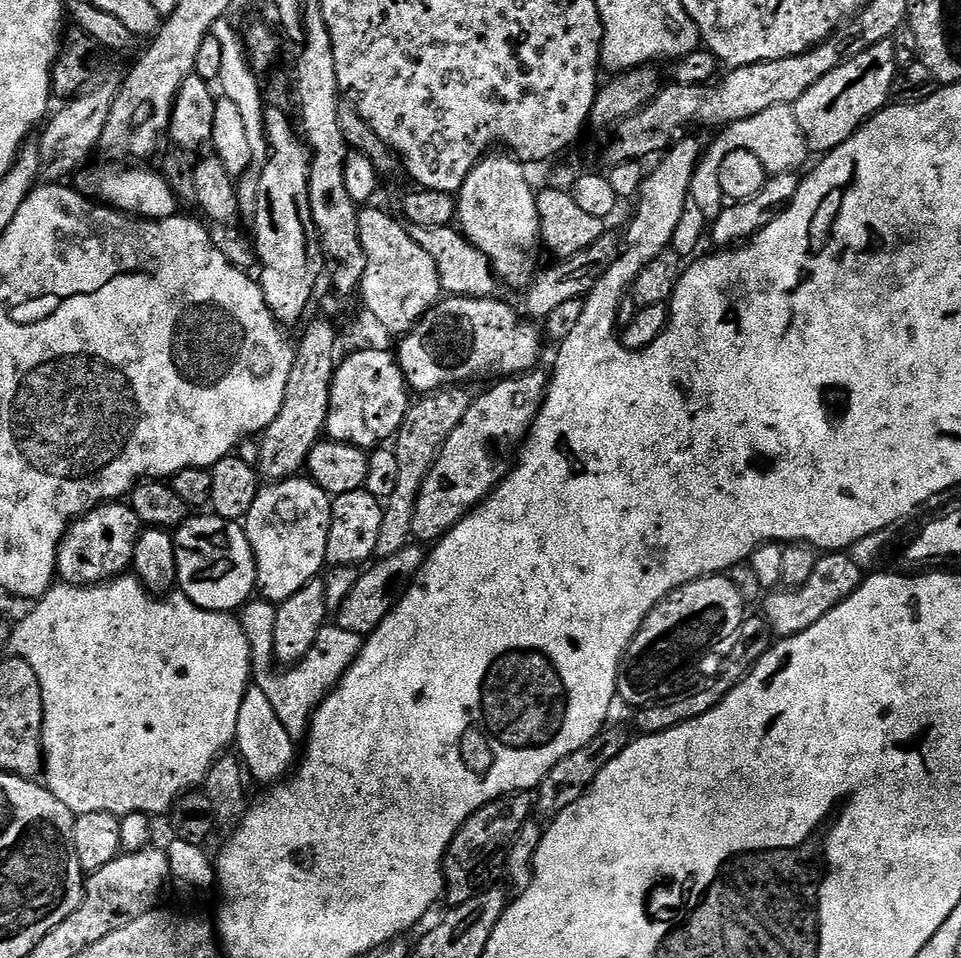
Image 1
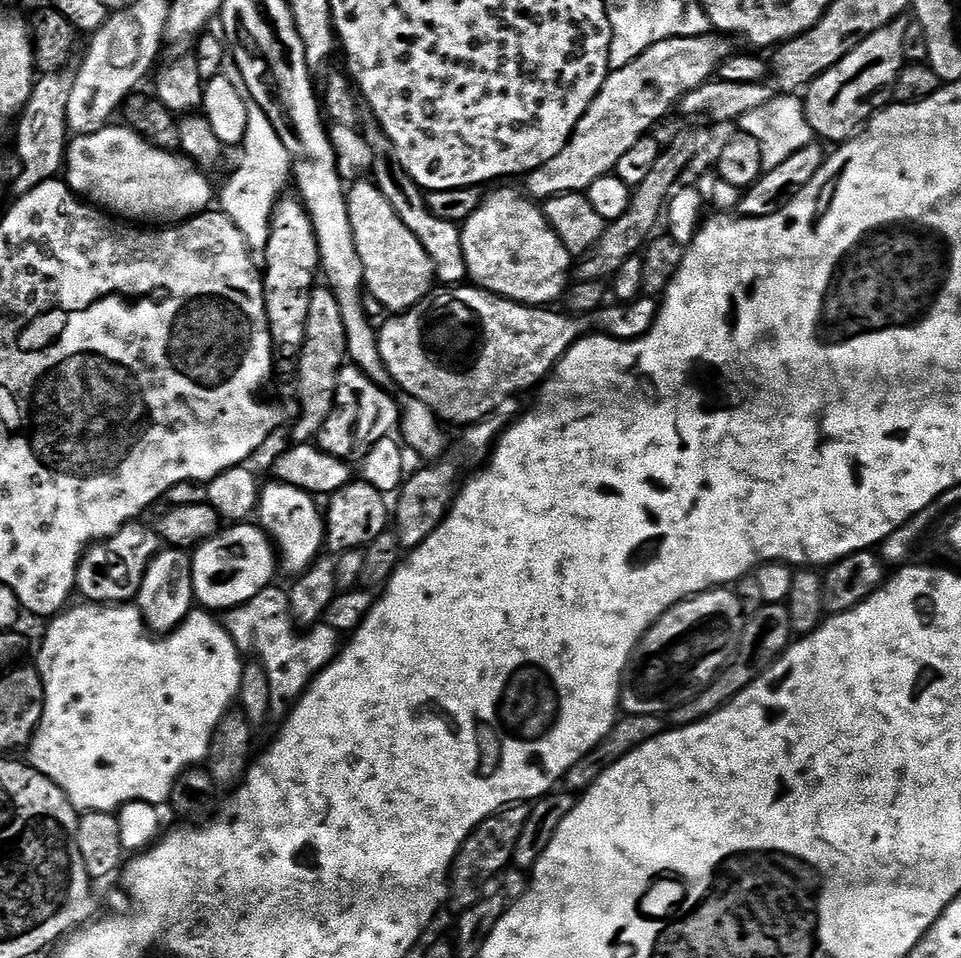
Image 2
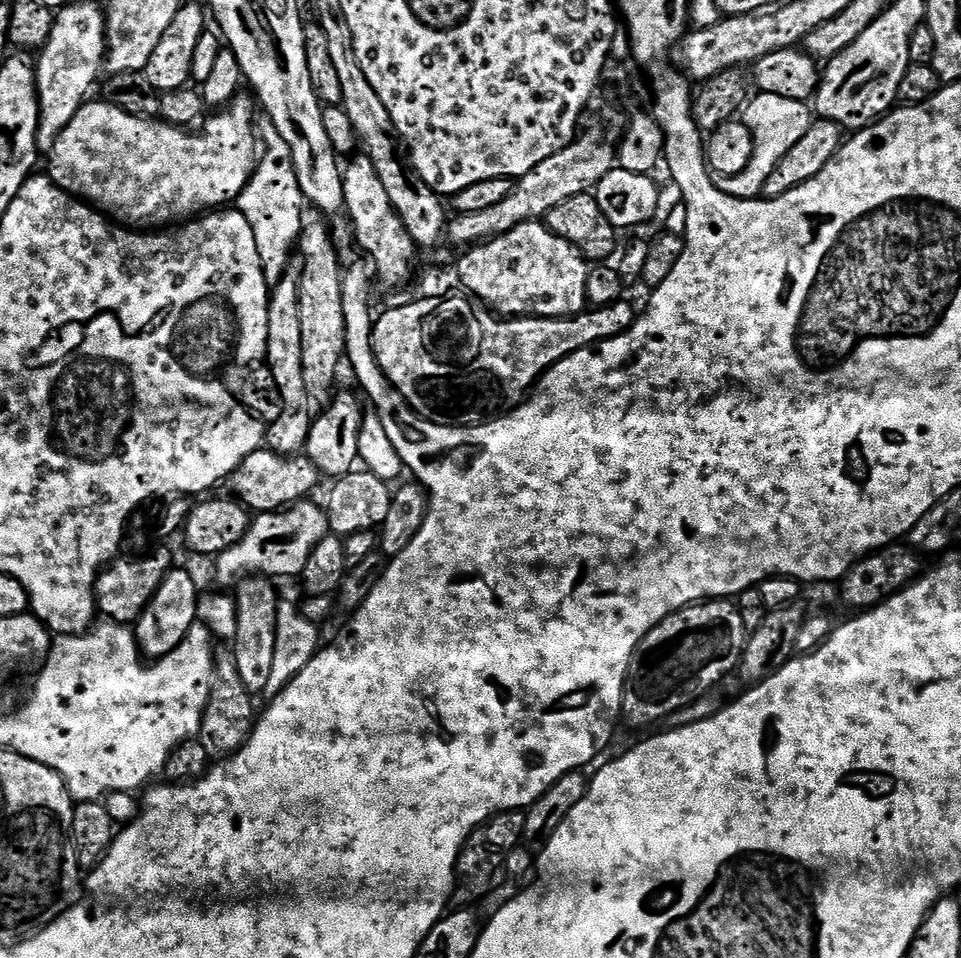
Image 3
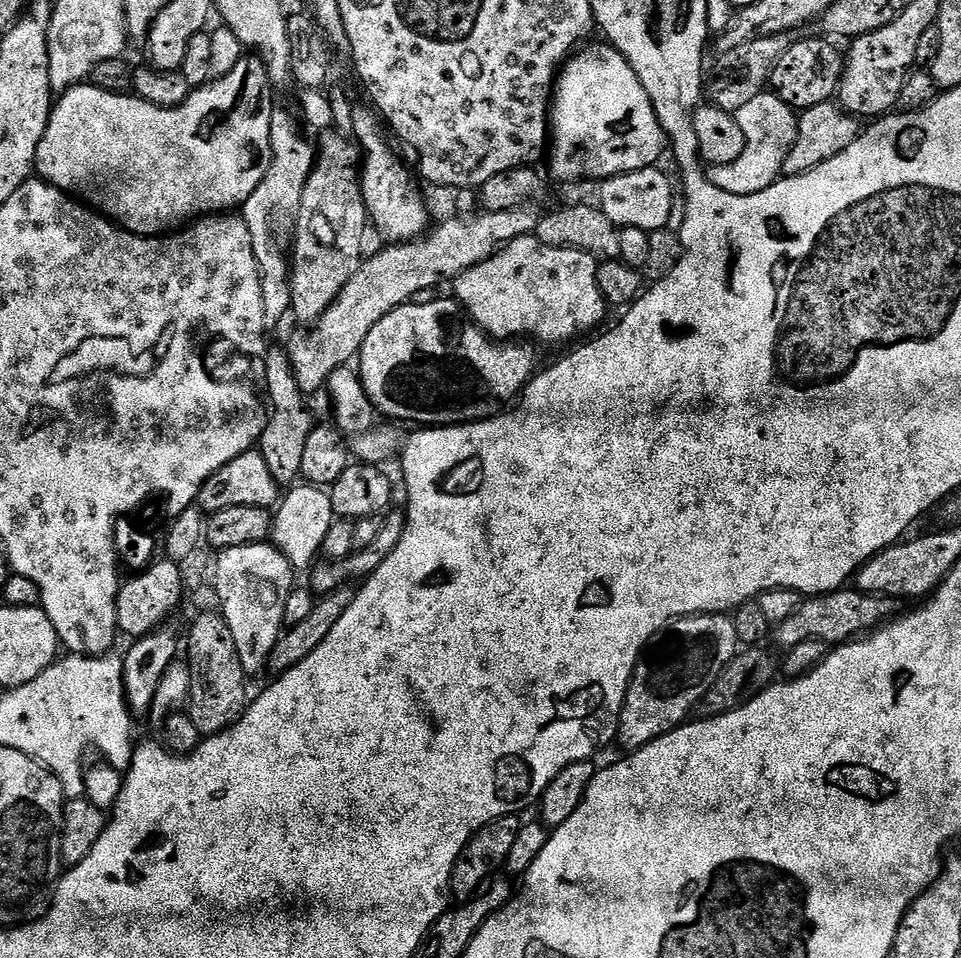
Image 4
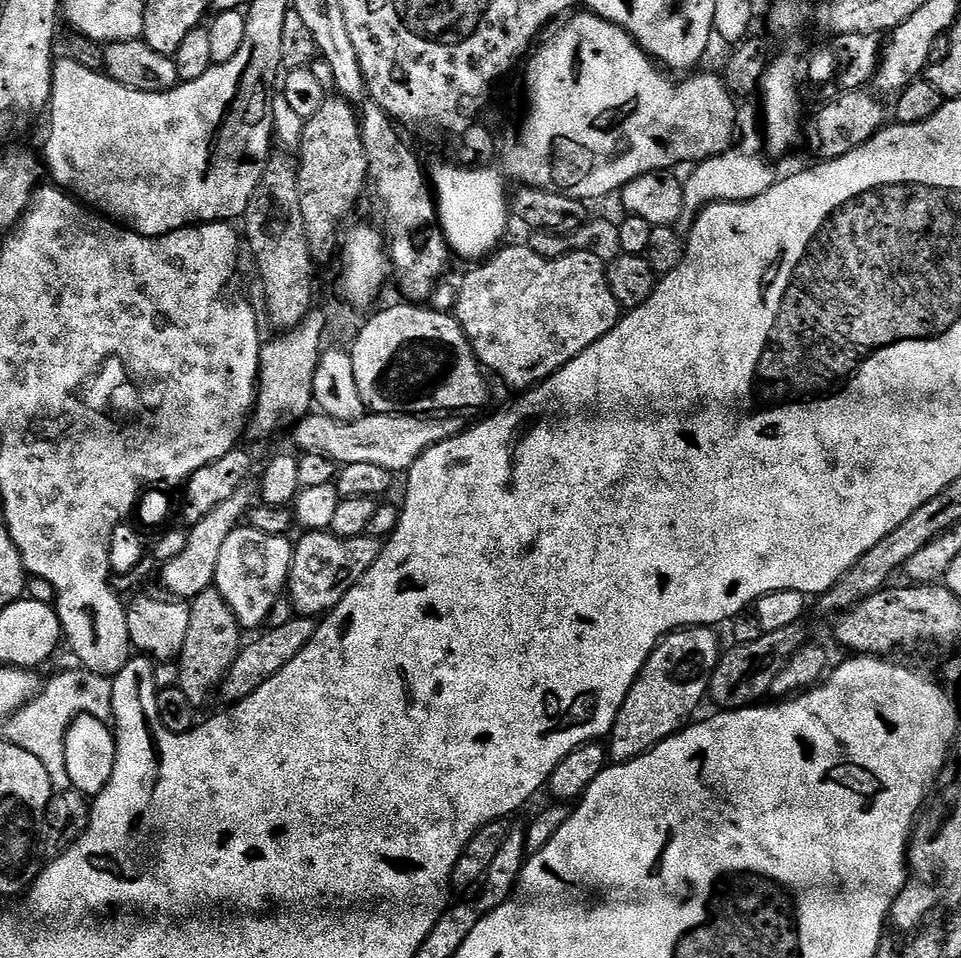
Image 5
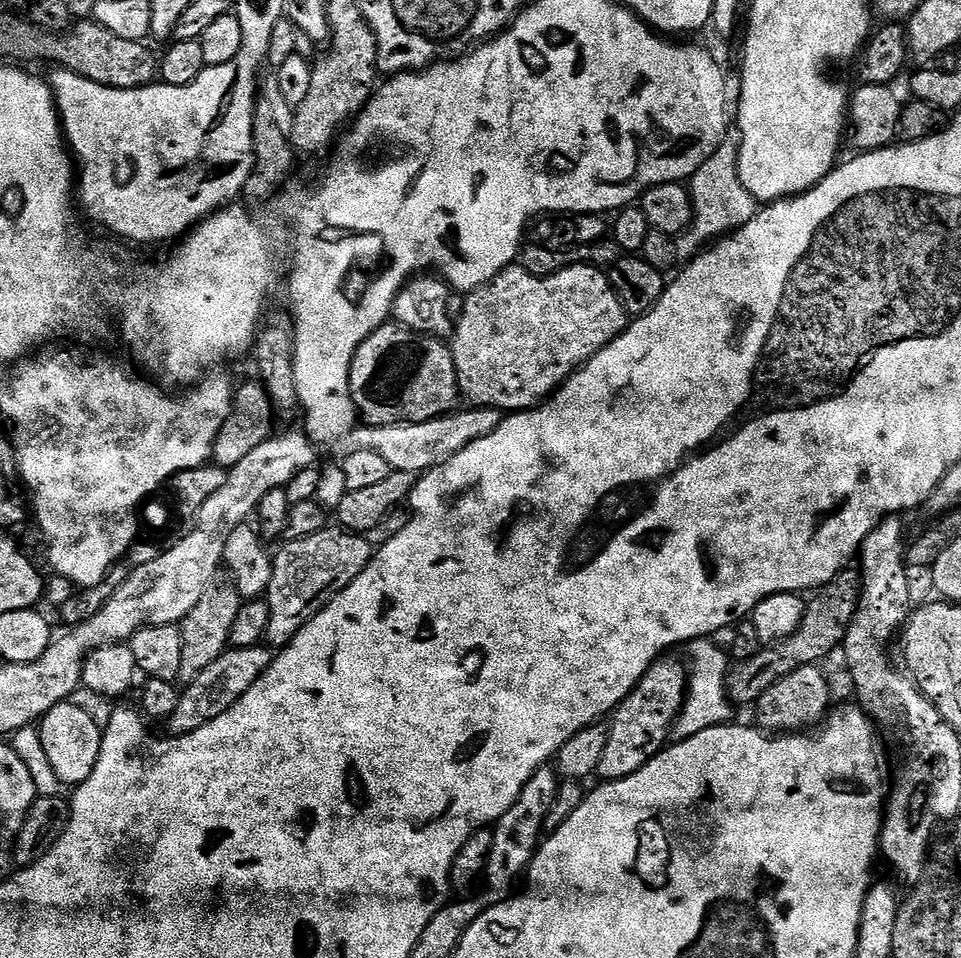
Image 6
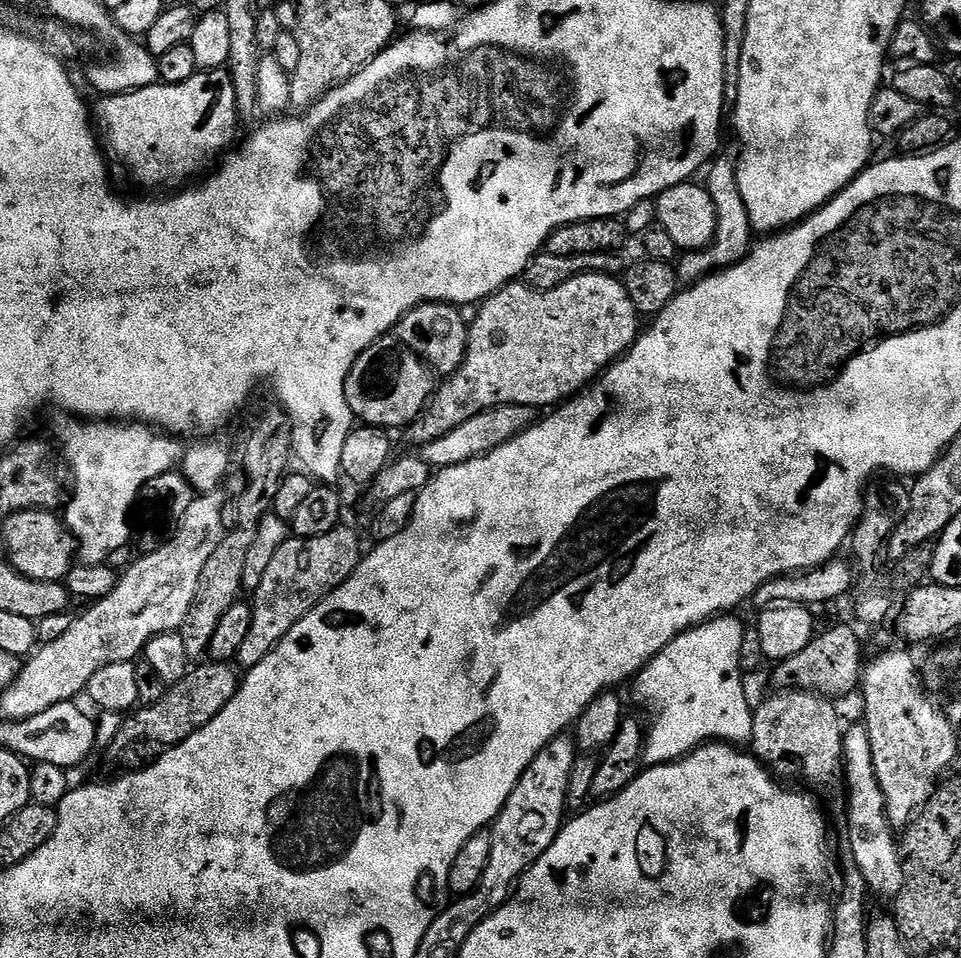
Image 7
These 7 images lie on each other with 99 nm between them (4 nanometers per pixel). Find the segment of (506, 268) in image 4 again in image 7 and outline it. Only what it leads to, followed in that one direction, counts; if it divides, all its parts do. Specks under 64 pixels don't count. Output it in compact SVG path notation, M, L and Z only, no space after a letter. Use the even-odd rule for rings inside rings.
M584 272L581 276L570 278L566 282L562 282L562 286L558 286L554 290L546 290L539 292L533 288L527 288L522 282L513 282L506 285L505 288L500 288L495 294L489 296L487 300L483 301L475 309L476 321L471 321L468 330L468 353L462 362L462 366L456 371L456 375L447 381L445 388L437 387L431 400L428 401L428 407L424 409L418 419L413 420L411 424L407 425L406 433L413 440L417 446L423 446L434 442L438 438L442 438L450 430L458 430L458 426L462 426L462 422L470 422L470 418L474 418L478 414L482 414L491 408L501 408L502 406L526 406L533 410L551 409L553 406L559 406L572 399L573 396L583 393L603 374L612 364L615 364L635 342L637 336L642 331L642 316L637 312L634 302L630 300L630 295L625 288L625 281L612 274L605 274L603 272Z

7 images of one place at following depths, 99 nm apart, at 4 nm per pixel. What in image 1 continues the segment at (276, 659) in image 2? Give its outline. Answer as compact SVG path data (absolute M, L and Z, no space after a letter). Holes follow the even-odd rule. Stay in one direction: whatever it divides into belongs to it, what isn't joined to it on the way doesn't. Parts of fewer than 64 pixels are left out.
M253 598L244 605L239 613L238 619L246 634L246 642L250 646L252 655L252 680L254 684L261 687L266 696L270 698L270 703L274 706L274 711L278 714L279 721L282 722L283 729L290 734L290 738L295 742L300 742L308 735L308 727L312 724L312 715L318 710L322 701L336 689L340 679L350 670L350 666L360 657L362 638L350 630L342 630L336 623L325 624L322 630L318 630L318 638L314 638L314 646L310 646L306 658L302 658L298 663L291 665L279 676L272 669L274 665L274 618L276 617L276 604L263 598Z

